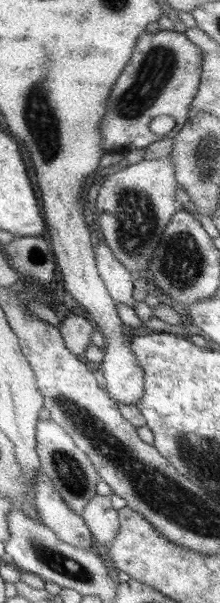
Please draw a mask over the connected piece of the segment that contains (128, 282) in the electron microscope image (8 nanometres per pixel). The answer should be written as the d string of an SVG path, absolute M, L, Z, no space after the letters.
M101 241L96 250L97 269L104 278L105 286L115 301L134 307L134 281L132 274L119 262L110 251L110 248Z

